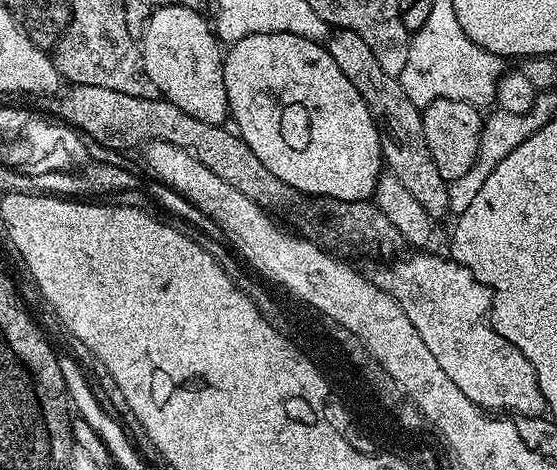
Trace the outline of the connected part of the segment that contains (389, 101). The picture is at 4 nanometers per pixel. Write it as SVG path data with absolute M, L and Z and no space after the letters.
M334 29L328 39L327 49L331 60L335 60L335 64L339 64L343 76L347 76L347 80L351 80L351 84L355 84L355 88L359 88L367 108L373 114L374 120L377 121L383 135L381 157L388 173L393 174L395 180L399 180L399 184L403 184L403 188L407 188L407 192L411 192L411 196L415 196L415 200L419 200L419 204L423 204L423 212L427 212L430 219L438 220L437 218L446 217L449 214L449 183L443 180L443 176L439 176L439 168L435 165L435 159L431 157L431 148L427 148L427 136L423 136L422 107L411 104L407 92L403 92L400 77L383 72L383 67L379 65L379 59L376 58L375 52L371 52L371 48L368 46L367 40L363 40L363 36L355 36L355 32L350 30Z

